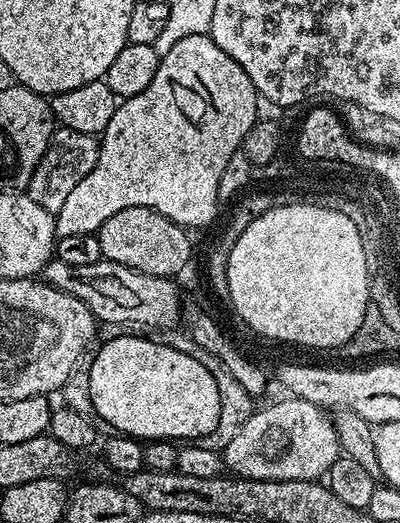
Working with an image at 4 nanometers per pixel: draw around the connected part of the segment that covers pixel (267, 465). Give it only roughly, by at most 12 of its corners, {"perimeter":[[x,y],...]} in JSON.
{"perimeter":[[296,397],[253,411],[222,450],[233,476],[317,480],[341,455]]}

